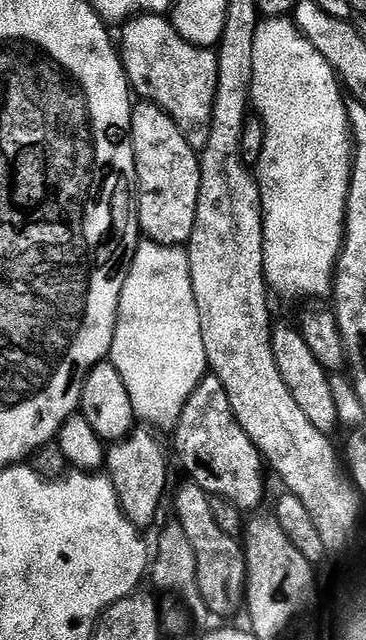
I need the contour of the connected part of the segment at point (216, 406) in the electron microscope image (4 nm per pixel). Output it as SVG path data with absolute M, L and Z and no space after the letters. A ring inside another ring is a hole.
M205 375L198 389L192 391L174 434L180 442L180 459L188 470L187 478L204 488L209 496L226 497L248 513L263 501L266 464L246 429L234 417L230 397L216 375Z

